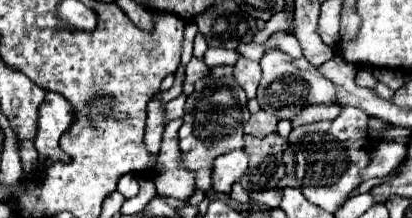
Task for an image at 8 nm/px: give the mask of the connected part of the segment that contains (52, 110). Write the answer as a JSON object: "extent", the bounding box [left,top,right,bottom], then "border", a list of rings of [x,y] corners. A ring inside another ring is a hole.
{"extent":[35,93,73,163],"border":[[[47,93],[39,107],[39,131],[35,135],[35,145],[39,145],[39,149],[47,149],[47,159],[51,159],[51,163],[61,159],[59,137],[73,121],[71,111],[71,103],[55,93]]]}

